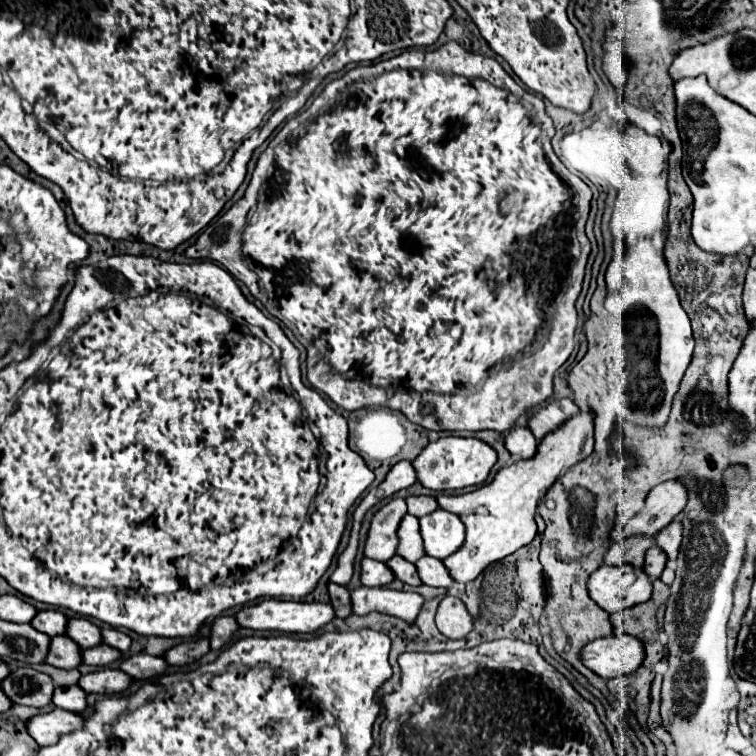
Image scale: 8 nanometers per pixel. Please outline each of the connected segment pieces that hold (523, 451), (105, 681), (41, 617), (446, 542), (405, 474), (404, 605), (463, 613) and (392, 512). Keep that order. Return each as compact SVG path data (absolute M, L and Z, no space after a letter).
M513 428L505 438L505 448L521 460L529 460L537 454L537 440L529 428Z
M99 670L93 674L85 674L79 680L79 686L87 692L87 694L121 694L131 686L131 678L127 674L123 674L121 670Z
M45 610L45 612L37 612L37 616L33 618L31 626L35 626L39 632L47 634L47 636L61 636L67 634L67 618L63 612L59 610Z
M435 510L419 518L421 536L425 542L425 552L433 558L445 560L465 542L465 526L457 514L447 510Z
M399 462L399 464L395 464L389 470L389 474L387 474L385 482L379 486L379 490L385 492L385 496L391 496L393 492L399 492L403 488L409 488L415 480L417 478L415 478L413 464L411 462Z
M361 586L357 590L351 590L351 602L353 602L353 614L359 616L365 616L369 612L383 612L397 616L405 622L415 622L419 610L425 604L425 598L417 592Z
M445 596L437 610L437 628L451 640L465 638L473 628L473 616L455 596Z
M393 498L381 510L375 512L369 528L369 538L365 544L365 556L387 562L397 554L399 548L399 522L407 514L407 504L403 498Z

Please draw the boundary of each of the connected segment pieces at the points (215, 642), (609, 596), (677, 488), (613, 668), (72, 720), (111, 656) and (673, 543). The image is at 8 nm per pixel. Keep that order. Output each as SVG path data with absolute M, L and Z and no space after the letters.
M233 616L217 618L211 628L211 650L221 650L237 630L239 630L239 622Z
M607 566L597 568L587 582L589 596L609 614L623 612L635 604L647 602L653 592L653 584L647 572L637 566Z
M679 478L667 480L649 492L645 500L645 510L629 524L615 528L611 532L611 538L613 542L623 542L635 534L655 536L683 510L683 506L687 506L687 488Z
M625 634L597 638L583 646L581 660L595 674L611 680L635 672L643 664L643 642Z
M55 708L51 712L33 716L27 724L27 730L39 746L51 746L51 744L59 742L59 738L63 734L75 732L83 722L85 722L85 718L81 714Z
M103 644L103 646L95 646L95 648L89 648L89 650L83 650L83 662L85 664L95 664L95 666L107 666L107 664L113 664L117 660L121 660L121 652Z
M673 520L667 528L663 528L657 534L657 546L663 548L663 552L669 556L669 560L677 558L679 546L681 546L681 538L683 538L683 524L679 520Z

